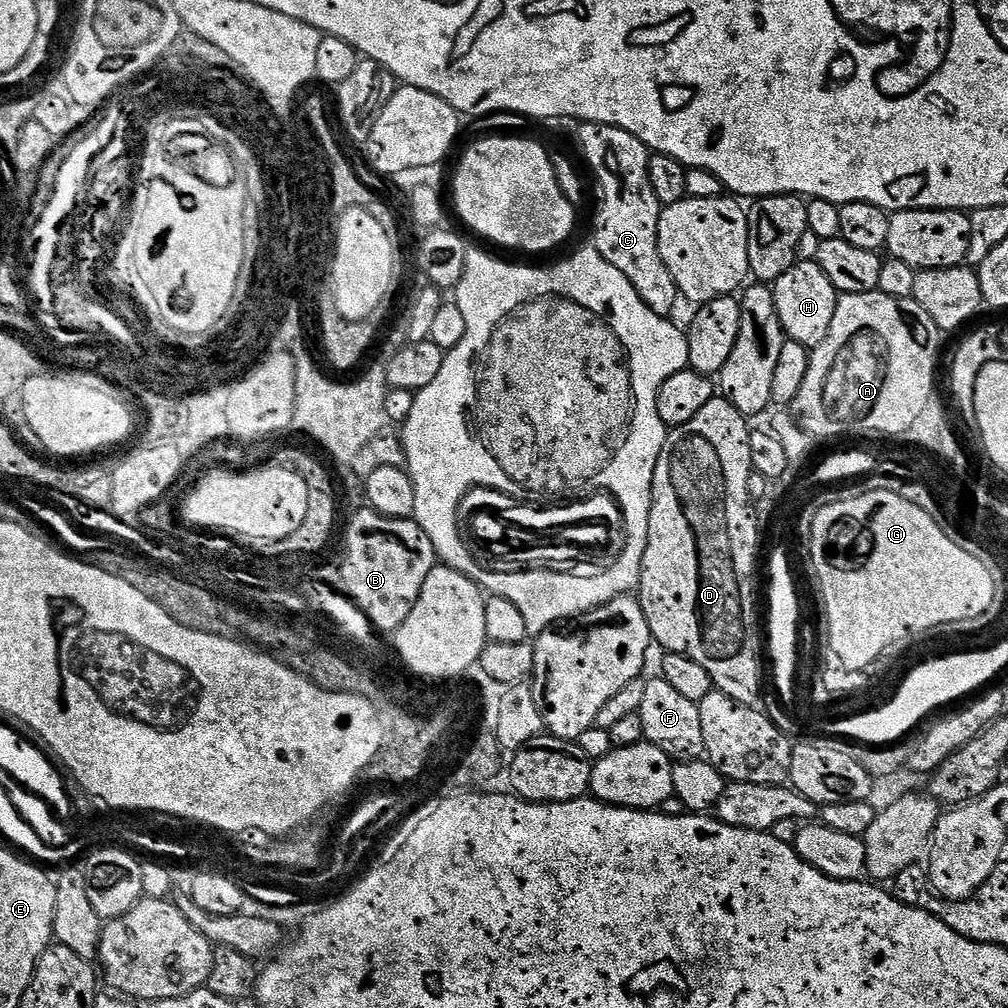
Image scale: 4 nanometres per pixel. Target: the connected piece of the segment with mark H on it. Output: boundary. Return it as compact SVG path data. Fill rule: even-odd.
M816 261L795 263L776 280L772 293L778 306L778 318L782 322L782 330L787 339L811 350L824 341L826 334L830 334L830 322L834 322L838 293Z

